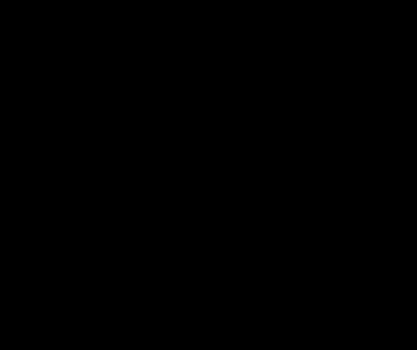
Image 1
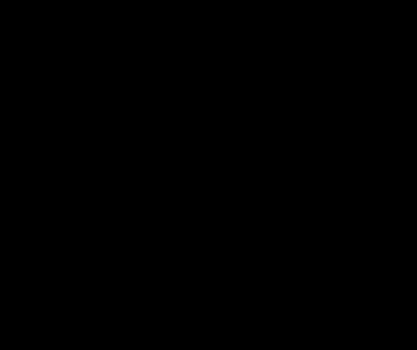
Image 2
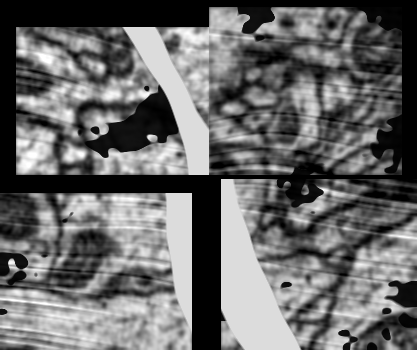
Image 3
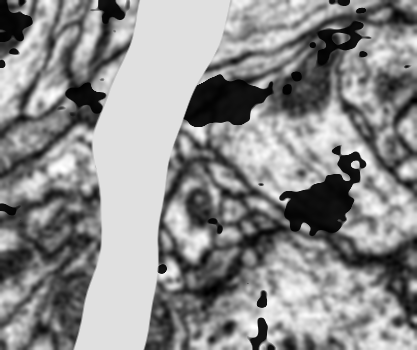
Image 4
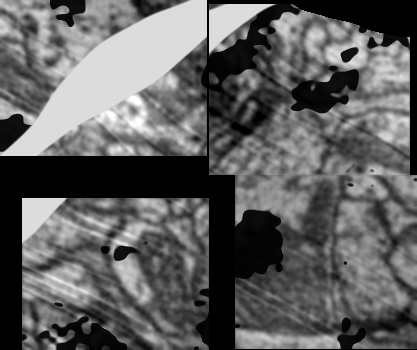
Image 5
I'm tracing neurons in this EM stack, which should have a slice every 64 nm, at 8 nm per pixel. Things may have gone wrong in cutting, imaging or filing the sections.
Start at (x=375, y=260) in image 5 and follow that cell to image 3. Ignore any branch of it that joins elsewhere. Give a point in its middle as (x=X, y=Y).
(x=7, y=233)

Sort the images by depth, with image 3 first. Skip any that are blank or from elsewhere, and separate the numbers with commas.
3, 4, 5

